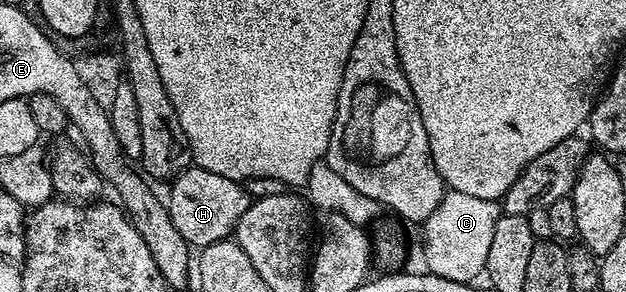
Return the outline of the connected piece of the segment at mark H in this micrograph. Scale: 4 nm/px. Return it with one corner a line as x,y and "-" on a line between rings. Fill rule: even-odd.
191,165
169,184
170,199
165,200
170,210
176,233
184,237
191,248
201,249
221,239
231,238
238,230
240,217
250,208
252,196
239,180
220,177
220,173
208,173
208,169

